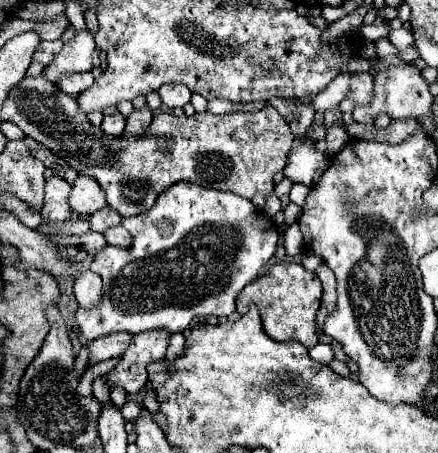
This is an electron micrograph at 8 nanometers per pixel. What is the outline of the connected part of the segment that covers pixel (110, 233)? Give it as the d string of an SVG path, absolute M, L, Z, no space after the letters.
M113 226L103 236L105 236L109 246L123 246L123 248L127 248L129 242L131 242L131 236L129 236L129 232L123 226Z

